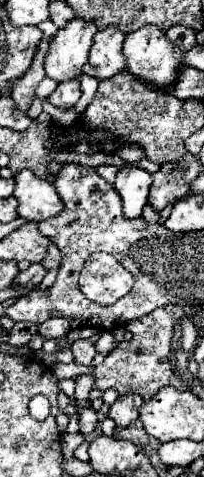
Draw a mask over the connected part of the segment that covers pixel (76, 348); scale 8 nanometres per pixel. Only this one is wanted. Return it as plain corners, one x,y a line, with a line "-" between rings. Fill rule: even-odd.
80,339
80,341
74,341
72,343
72,351
76,355
76,363
82,363
82,365
90,365
94,355
96,355
96,349
92,345
90,339

